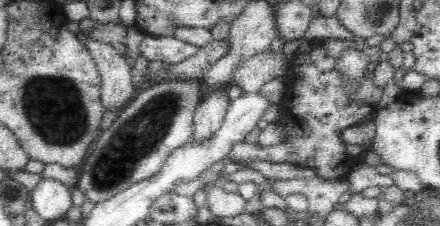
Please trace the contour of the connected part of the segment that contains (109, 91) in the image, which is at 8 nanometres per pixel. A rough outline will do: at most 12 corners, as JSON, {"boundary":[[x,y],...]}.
{"boundary":[[78,23],[79,38],[96,62],[102,105],[118,114],[135,95],[126,56],[90,38],[100,23]]}

